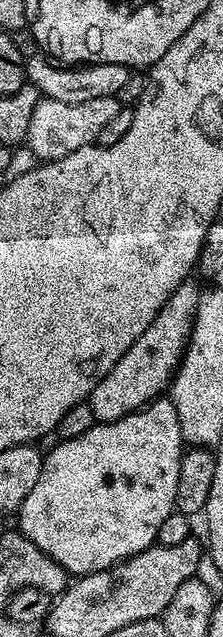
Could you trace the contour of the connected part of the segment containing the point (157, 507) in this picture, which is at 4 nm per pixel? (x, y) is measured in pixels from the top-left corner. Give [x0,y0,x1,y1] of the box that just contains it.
[27,399,182,578]

